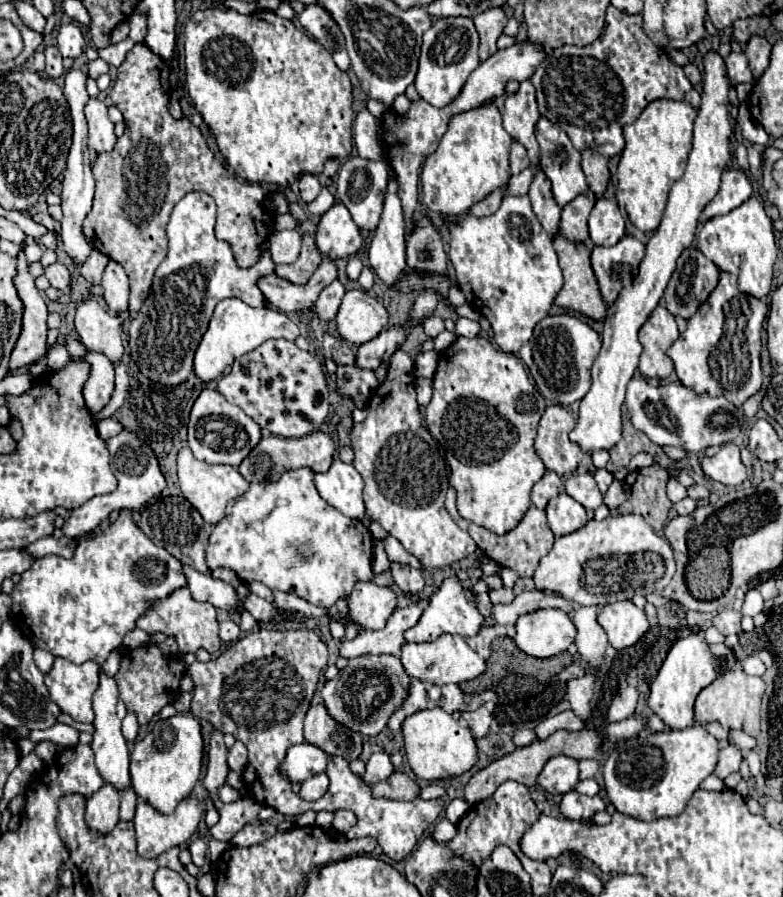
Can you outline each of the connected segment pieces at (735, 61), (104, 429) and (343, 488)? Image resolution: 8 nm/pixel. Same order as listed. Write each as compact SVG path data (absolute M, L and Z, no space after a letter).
M730 53L726 59L726 71L728 71L728 79L732 85L738 85L738 83L752 83L754 77L750 73L750 67L748 67L748 59L744 53Z
M110 417L110 419L104 419L98 423L98 433L102 435L102 439L110 439L110 437L118 435L120 431L122 431L122 423L116 417Z
M334 459L330 469L326 473L314 475L314 485L320 493L320 497L352 519L364 519L366 509L362 501L362 487L364 479L354 469L354 465L344 463L340 459Z

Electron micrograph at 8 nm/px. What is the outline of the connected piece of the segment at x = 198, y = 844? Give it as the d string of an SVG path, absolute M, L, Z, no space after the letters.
M198 837L198 839L194 839L194 841L188 845L188 849L190 849L190 853L192 853L192 861L194 861L194 865L202 867L204 861L206 861L206 851L208 851L206 841Z

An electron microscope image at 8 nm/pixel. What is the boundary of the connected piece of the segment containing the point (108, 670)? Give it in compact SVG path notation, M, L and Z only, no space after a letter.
M117 649L111 653L112 654L108 656L107 660L102 665L102 671L104 671L107 675L114 676L120 667L122 654L116 654L120 653Z

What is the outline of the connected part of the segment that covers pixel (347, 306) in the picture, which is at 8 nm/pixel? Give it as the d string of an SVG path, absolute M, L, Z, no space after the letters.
M348 291L336 315L336 327L344 341L362 345L374 339L388 325L384 305L364 291Z

